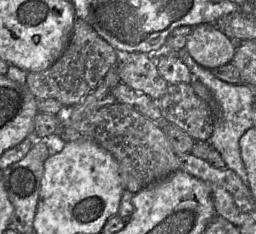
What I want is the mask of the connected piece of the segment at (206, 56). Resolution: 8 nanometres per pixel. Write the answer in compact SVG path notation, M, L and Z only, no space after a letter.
M200 24L193 27L185 49L197 64L212 70L230 63L236 47L217 24Z

